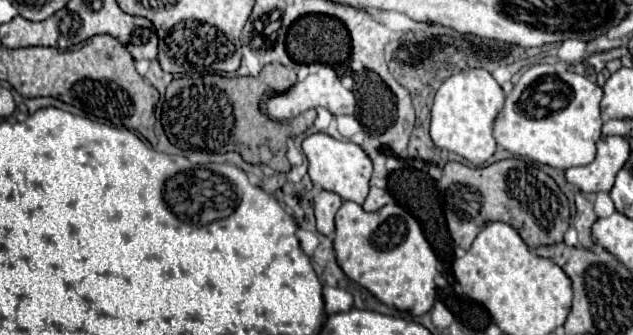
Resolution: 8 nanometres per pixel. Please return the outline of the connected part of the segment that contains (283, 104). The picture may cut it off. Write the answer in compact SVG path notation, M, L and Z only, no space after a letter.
M321 64L315 74L309 74L303 82L297 82L297 84L291 86L287 92L271 96L265 106L267 106L267 114L269 114L271 118L275 118L275 120L289 120L289 118L295 118L295 116L299 116L301 112L305 112L305 110L309 110L309 108L316 108L316 112L317 108L327 108L327 110L333 114L333 120L331 120L329 128L327 128L325 132L317 132L317 130L315 130L313 134L329 134L329 136L335 138L335 140L350 140L350 138L343 138L343 136L339 134L337 118L339 118L339 116L355 116L355 118L357 118L355 112L357 100L355 100L353 92L347 90L347 88L343 88L339 76L337 76L335 70L333 70L331 66L327 66L327 64Z

